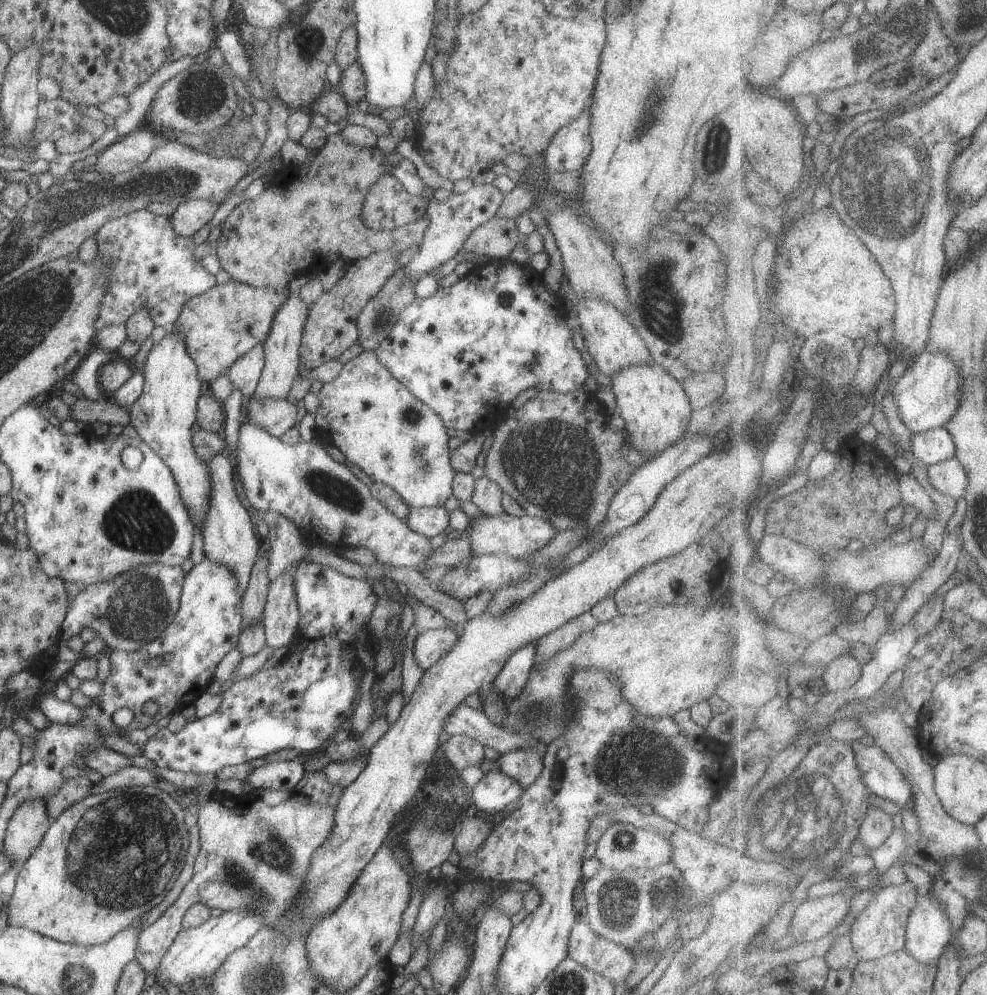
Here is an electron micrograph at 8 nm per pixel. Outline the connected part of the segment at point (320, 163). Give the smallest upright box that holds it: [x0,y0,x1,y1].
[212,131,430,292]

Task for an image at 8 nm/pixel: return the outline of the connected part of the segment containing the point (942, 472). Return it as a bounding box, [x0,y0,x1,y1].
[929,456,970,498]

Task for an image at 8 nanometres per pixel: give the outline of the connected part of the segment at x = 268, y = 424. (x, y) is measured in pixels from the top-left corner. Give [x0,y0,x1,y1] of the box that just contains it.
[244,396,301,438]

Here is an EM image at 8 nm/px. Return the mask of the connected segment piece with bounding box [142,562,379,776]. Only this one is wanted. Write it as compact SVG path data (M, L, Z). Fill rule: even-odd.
M300 562L294 574L294 594L299 608L300 622L295 637L296 650L286 655L272 668L234 681L224 691L220 708L205 717L190 719L180 732L160 729L142 746L142 754L157 767L214 776L225 766L249 763L254 758L267 758L279 750L296 749L307 757L318 755L335 733L347 726L346 718L356 702L358 682L354 668L342 662L342 652L348 644L358 640L358 632L366 628L379 599L367 580L352 578L333 568L315 562Z

